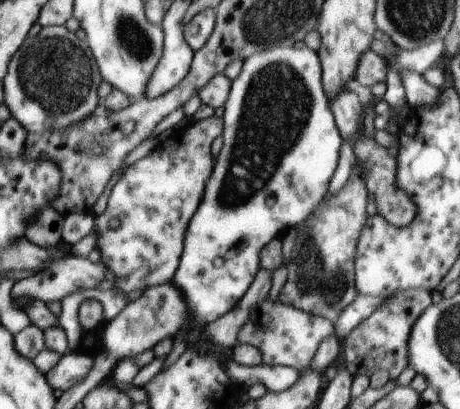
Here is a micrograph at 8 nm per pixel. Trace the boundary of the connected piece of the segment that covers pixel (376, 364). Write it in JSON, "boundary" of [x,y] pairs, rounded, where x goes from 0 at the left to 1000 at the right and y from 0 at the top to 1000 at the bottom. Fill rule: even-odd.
{"boundary":[[[887,707],[835,721],[830,743],[767,802],[743,836],[748,900],[757,902],[757,914],[770,922],[780,912],[802,924],[813,910],[835,905],[843,912],[841,934],[859,929],[887,890],[883,836],[891,802],[904,787],[904,778],[922,763],[922,753],[935,748],[935,733],[935,714],[922,707]]]}

